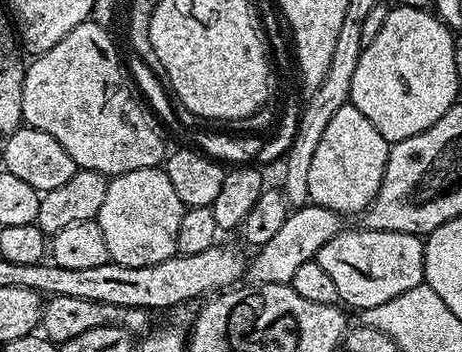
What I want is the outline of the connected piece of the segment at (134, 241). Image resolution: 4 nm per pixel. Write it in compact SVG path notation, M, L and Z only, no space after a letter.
M164 168L127 171L112 178L107 187L107 195L103 199L103 207L99 207L96 219L103 231L103 239L107 239L110 262L123 267L147 267L163 263L163 259L174 256L177 253L179 223L186 208L179 195L175 195L175 187L171 187L171 179L167 179Z

